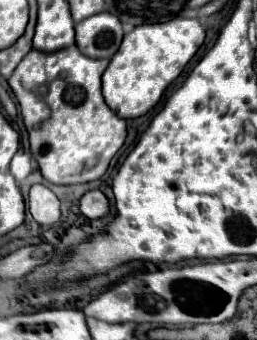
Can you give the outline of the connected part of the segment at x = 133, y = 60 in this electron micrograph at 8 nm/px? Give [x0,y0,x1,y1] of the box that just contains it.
[102,17,204,119]

